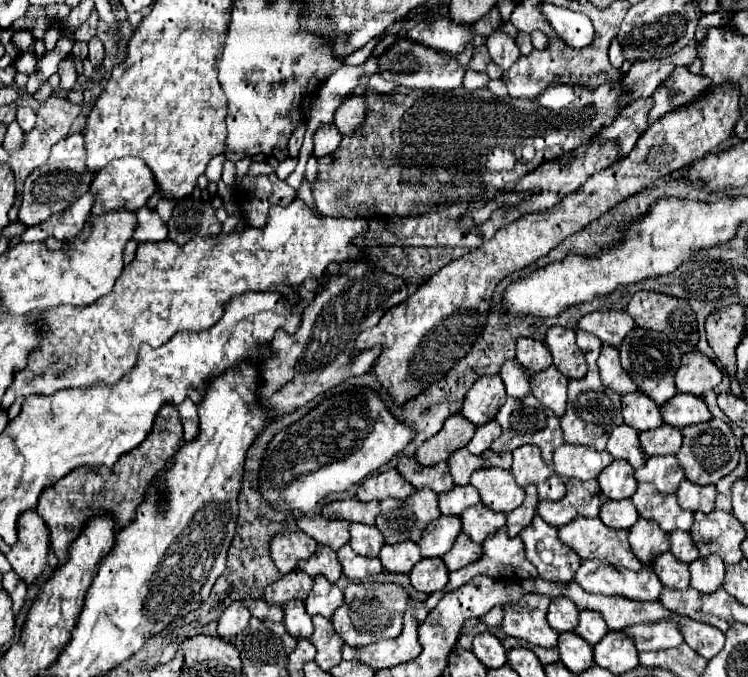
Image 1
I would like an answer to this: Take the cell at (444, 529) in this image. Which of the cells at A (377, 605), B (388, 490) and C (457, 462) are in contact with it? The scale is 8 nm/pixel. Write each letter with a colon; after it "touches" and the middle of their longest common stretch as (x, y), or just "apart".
A: apart
B: apart
C: apart

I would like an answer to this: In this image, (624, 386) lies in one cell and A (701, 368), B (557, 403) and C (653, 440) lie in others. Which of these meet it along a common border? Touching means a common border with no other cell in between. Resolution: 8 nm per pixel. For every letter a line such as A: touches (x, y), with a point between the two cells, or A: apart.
A: apart
B: apart
C: apart

